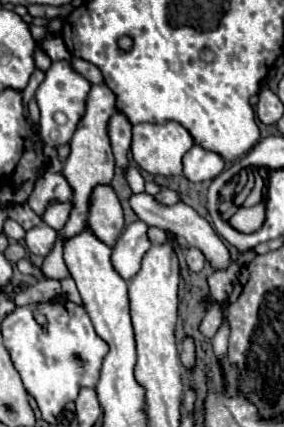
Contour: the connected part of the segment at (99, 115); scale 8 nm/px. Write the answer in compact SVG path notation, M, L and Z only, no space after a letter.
M106 84L92 86L92 90L90 90L90 94L86 98L86 112L80 118L78 128L76 128L76 132L74 132L74 136L70 140L70 156L68 156L68 160L64 162L64 168L62 168L62 176L68 180L68 184L70 184L70 188L74 192L72 194L72 210L70 210L68 222L58 232L54 248L50 250L50 254L42 262L40 272L42 272L44 278L50 278L50 280L70 278L68 266L64 262L64 244L70 238L74 238L74 236L78 236L80 232L86 230L86 226L88 226L88 212L90 212L90 198L92 198L94 188L100 186L100 184L102 186L110 184L112 178L114 178L116 160L114 160L114 154L112 154L110 136L108 136L108 122L110 122L114 112L116 112L116 96L114 96L114 92Z

